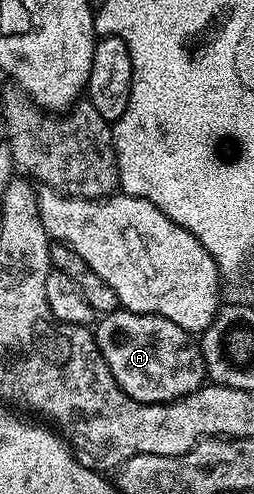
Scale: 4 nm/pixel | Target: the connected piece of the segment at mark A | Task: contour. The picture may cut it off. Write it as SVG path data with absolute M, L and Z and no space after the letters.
M120 310L106 313L94 325L95 341L121 390L142 404L168 404L170 400L182 400L184 396L193 394L204 387L208 379L207 367L203 361L203 349L193 341L192 333L181 326L169 322L169 318L161 318L153 314L128 312Z

